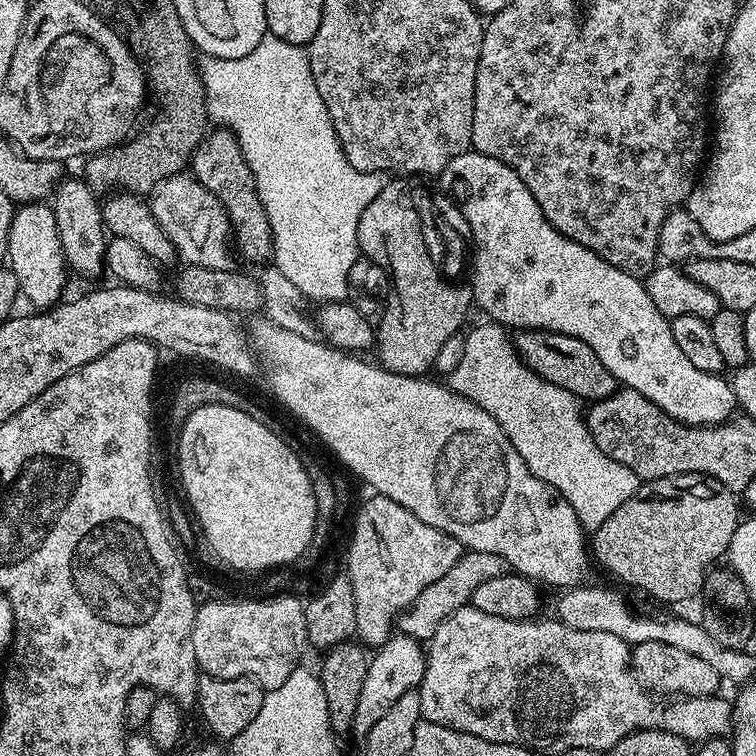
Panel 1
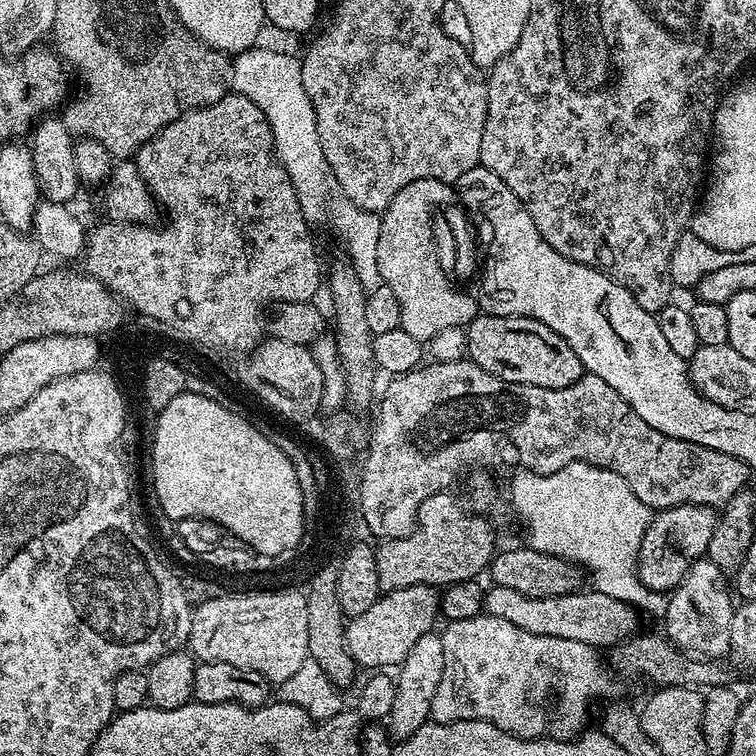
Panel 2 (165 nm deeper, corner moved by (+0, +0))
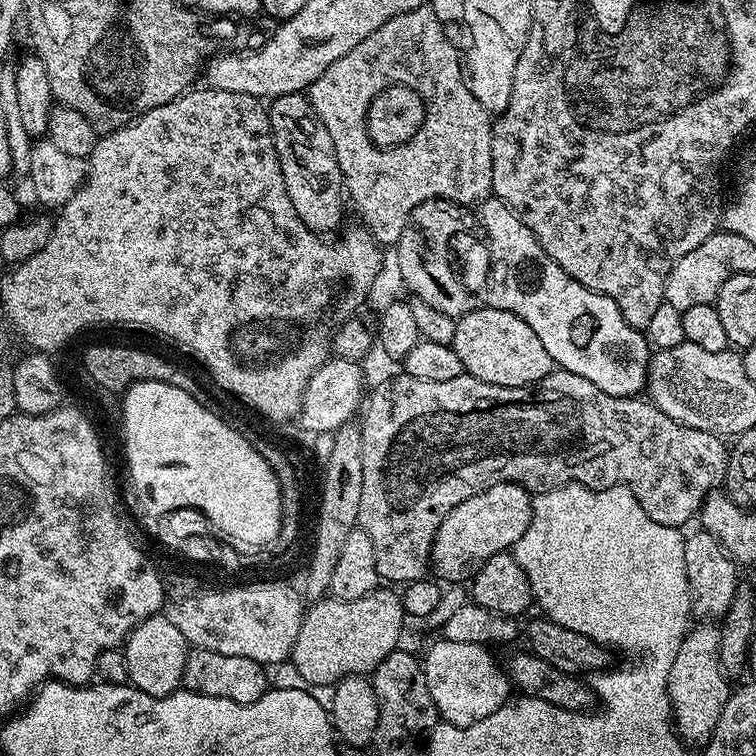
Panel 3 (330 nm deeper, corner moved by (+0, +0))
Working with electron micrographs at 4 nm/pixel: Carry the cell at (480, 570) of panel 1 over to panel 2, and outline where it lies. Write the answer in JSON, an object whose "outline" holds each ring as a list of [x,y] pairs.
{"outline":[[[431,584],[406,586],[385,591],[379,600],[363,614],[351,617],[347,621],[344,633],[346,646],[361,669],[384,670],[387,664],[398,666],[410,654],[414,642],[422,638],[422,634],[433,631],[437,627],[436,620],[440,616],[441,593]]]}

